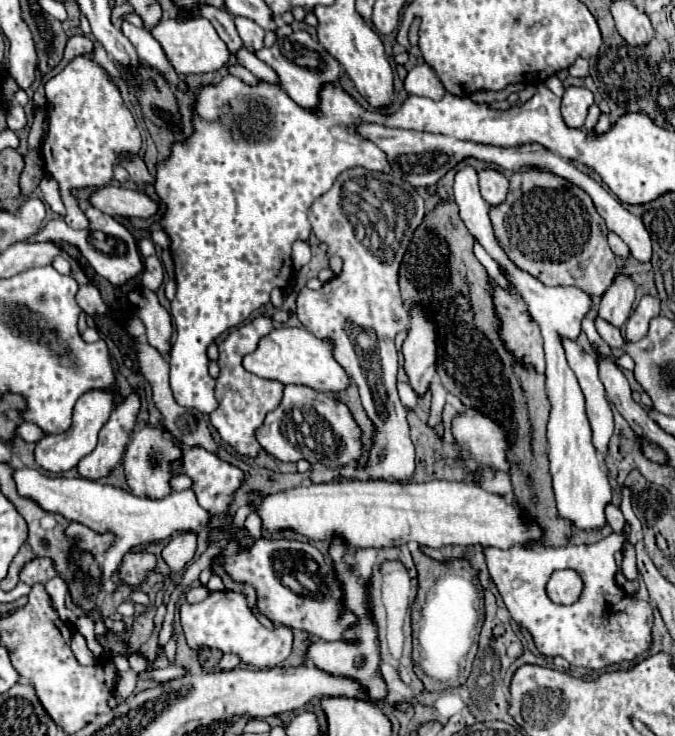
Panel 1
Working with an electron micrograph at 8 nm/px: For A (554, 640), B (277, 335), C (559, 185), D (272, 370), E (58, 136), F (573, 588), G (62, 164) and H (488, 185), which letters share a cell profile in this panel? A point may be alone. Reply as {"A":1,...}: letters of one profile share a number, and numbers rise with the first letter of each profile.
{"A":1,"B":2,"C":3,"D":2,"E":4,"F":5,"G":4,"H":6}

